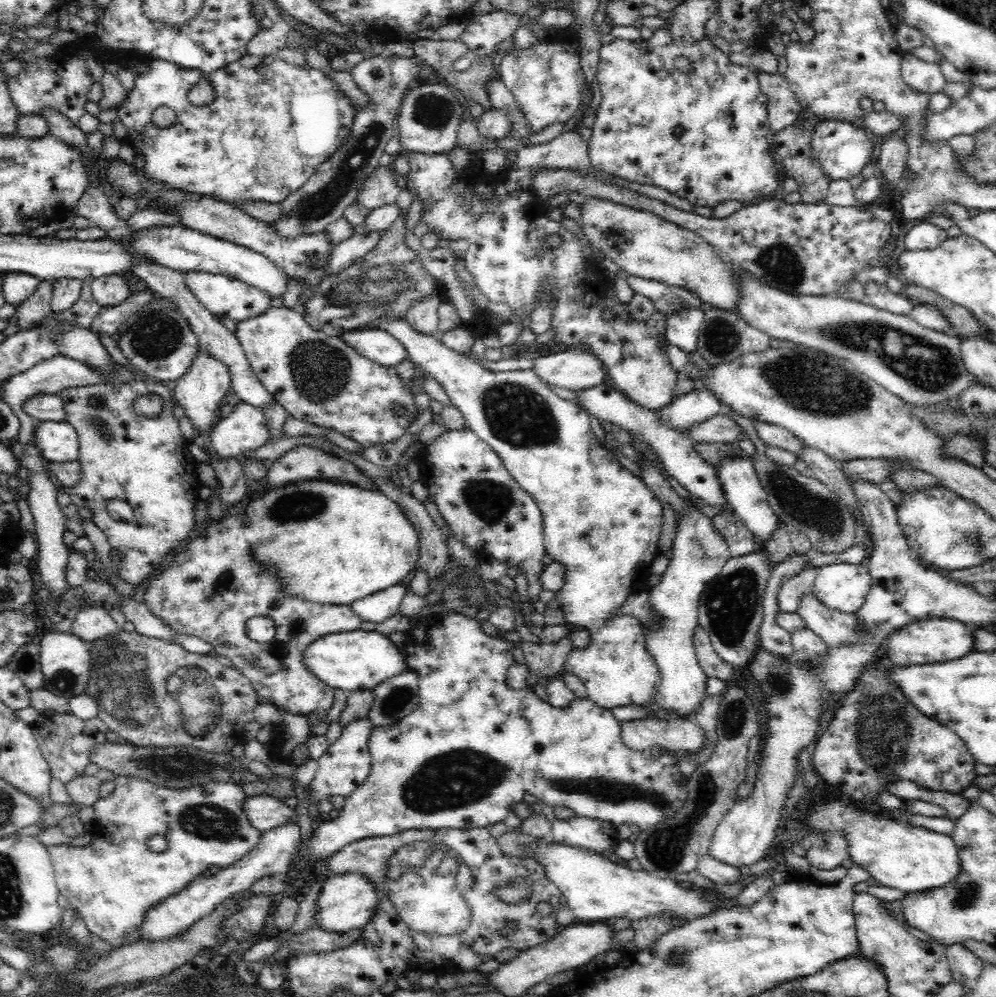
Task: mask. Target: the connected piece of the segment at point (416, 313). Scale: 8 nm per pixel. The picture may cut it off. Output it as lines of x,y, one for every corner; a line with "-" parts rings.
433,291
428,298
416,300
415,303
408,306
408,311
404,316
414,330
422,334
434,334
434,330
438,328
436,310
444,297
444,294

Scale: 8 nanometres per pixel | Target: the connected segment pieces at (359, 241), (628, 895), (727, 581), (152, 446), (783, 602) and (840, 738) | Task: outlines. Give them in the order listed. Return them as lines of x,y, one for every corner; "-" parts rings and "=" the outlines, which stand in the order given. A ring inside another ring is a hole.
370,231
366,236
355,233
352,237
340,242
331,250
331,258
324,266
324,276
340,273
347,269
354,261
364,258
376,242
381,238
381,232
=
534,838
534,842
526,844
524,857
536,861
544,869
548,882
556,885
561,894
564,894
576,922
602,923
602,920
622,916
638,920
656,912
692,920
708,916
712,910
718,908
718,902
712,900
710,894
696,894
692,890
684,890
674,879
658,878
647,870
632,870
629,866
611,861
600,852
595,854
585,848
=
757,551
744,556
734,556
722,567
722,570
706,584
699,602
699,626
708,634
717,655
736,668
743,668
755,655
759,645
759,628
763,620
763,597
767,588
767,581
771,575
771,570
776,566
771,562
767,553
=
153,379
128,384
98,383
90,386
70,386
62,388
57,393
64,405
64,421
76,429
79,442
79,456
77,461
81,467
82,477
76,486
61,488
76,506
88,506
94,512
92,523
100,528
114,550
124,554
124,560
118,566
117,574
126,584
137,585
170,556
170,548
177,548
178,542
187,541
189,533
193,533
196,526
195,505
204,488
197,478
197,460
189,452
189,443
180,431
178,417
173,413
175,397
173,390
-
140,394
157,394
164,398
164,417
161,420
147,420
138,413
132,412
130,402
-
110,500
128,502
134,511
135,522
117,521
108,514
=
806,566
798,574
794,574
778,592
778,603
780,610
784,612
797,612
799,602
811,592
816,580
817,568
815,566
=
881,663
873,664
861,673
856,685
844,696
832,720
822,731
811,752
815,772
828,784
846,792
854,802
872,802
878,792
884,792
886,782
911,780
930,790
943,790
958,794
969,786
978,786
976,760
966,743
947,726
924,716
908,701
898,687
884,680
887,671

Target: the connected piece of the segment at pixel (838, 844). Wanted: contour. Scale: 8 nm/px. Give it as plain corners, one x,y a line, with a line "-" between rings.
838,831
814,835
811,841
812,846
805,854
810,866
820,870
834,870
848,858
848,845

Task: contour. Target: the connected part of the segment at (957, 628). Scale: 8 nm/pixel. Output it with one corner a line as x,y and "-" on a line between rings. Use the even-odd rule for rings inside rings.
914,620
911,624
892,630
888,634
888,660
896,665
914,665
949,662
972,651
972,630
958,620

